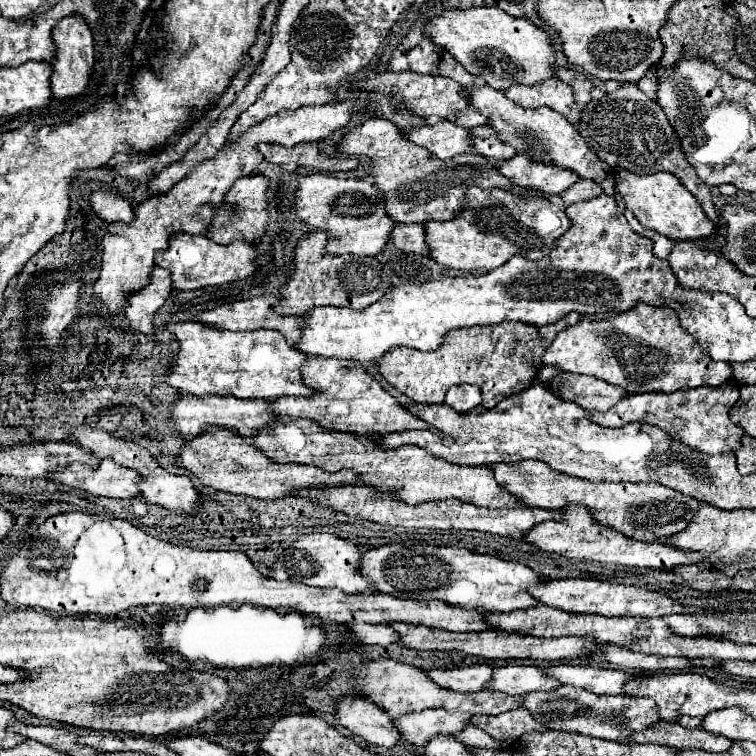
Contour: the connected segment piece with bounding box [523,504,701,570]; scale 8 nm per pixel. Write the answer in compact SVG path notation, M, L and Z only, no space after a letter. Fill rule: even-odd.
M571 504L571 506L565 506L561 514L563 514L561 520L547 520L533 526L529 534L523 534L525 542L529 542L541 552L559 554L565 558L593 560L601 564L619 564L619 566L633 566L633 568L651 568L651 570L665 570L671 566L695 564L701 560L701 554L675 550L661 542L635 542L631 538L625 538L623 534L617 534L615 530L597 524L585 506Z

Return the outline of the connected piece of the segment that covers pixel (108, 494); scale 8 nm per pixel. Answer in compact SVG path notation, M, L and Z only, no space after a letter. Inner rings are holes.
M111 458L101 460L97 468L73 462L63 470L53 472L49 480L105 498L135 498L139 494L139 476L125 466L115 464Z

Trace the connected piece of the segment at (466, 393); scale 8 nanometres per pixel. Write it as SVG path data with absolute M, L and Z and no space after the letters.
M471 384L451 386L447 396L445 396L445 404L449 404L451 408L455 408L463 414L471 412L473 408L477 408L481 404L481 390L477 386L471 386Z

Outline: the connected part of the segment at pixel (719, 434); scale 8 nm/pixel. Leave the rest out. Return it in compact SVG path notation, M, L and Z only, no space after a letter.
M723 384L717 388L693 388L693 390L677 390L673 394L665 392L647 392L647 394L629 394L629 398L623 398L613 406L609 412L589 412L593 422L601 426L625 426L629 422L647 422L653 426L659 426L661 430L673 434L683 444L705 452L705 454L723 454L723 452L735 452L739 448L739 438L743 436L743 430L729 420L729 410L739 398L739 386L737 384Z

